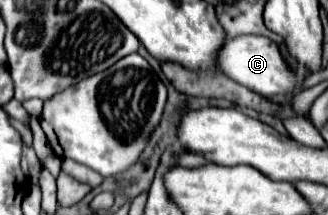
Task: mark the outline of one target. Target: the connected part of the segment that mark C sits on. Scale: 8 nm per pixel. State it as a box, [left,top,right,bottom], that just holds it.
[219,35,305,97]

